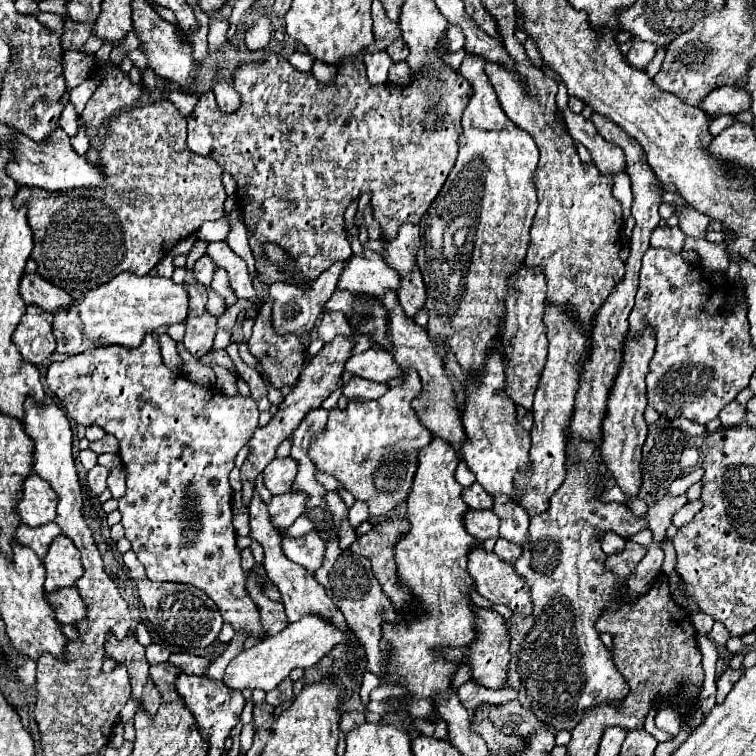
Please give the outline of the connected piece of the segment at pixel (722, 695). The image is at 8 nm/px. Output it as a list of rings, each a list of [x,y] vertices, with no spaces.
[[[728,668],[720,678],[718,678],[718,694],[716,694],[716,704],[720,704],[720,702],[724,702],[726,700],[726,696],[728,696],[728,692],[732,690],[732,686],[738,682],[738,678],[742,676],[742,670],[732,670],[732,668]]]

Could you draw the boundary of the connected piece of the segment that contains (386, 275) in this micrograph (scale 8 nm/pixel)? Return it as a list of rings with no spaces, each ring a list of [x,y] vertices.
[[[364,250],[364,254],[352,256],[348,260],[348,266],[340,276],[338,288],[368,296],[384,296],[388,290],[398,292],[398,284],[398,272],[386,266],[386,260],[382,260],[378,252]]]

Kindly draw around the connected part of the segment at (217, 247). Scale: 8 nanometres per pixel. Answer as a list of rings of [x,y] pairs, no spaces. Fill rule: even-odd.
[[[208,242],[206,244],[206,256],[220,268],[224,268],[230,276],[230,284],[236,292],[238,298],[250,300],[254,304],[258,304],[258,296],[252,288],[250,282],[250,274],[248,274],[248,266],[246,262],[228,246],[228,242]]]

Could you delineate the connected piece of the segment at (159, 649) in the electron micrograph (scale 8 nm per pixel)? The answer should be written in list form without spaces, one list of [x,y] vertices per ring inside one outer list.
[[[150,644],[150,646],[146,646],[146,656],[148,656],[150,664],[160,664],[160,662],[168,660],[170,650],[166,644]]]

